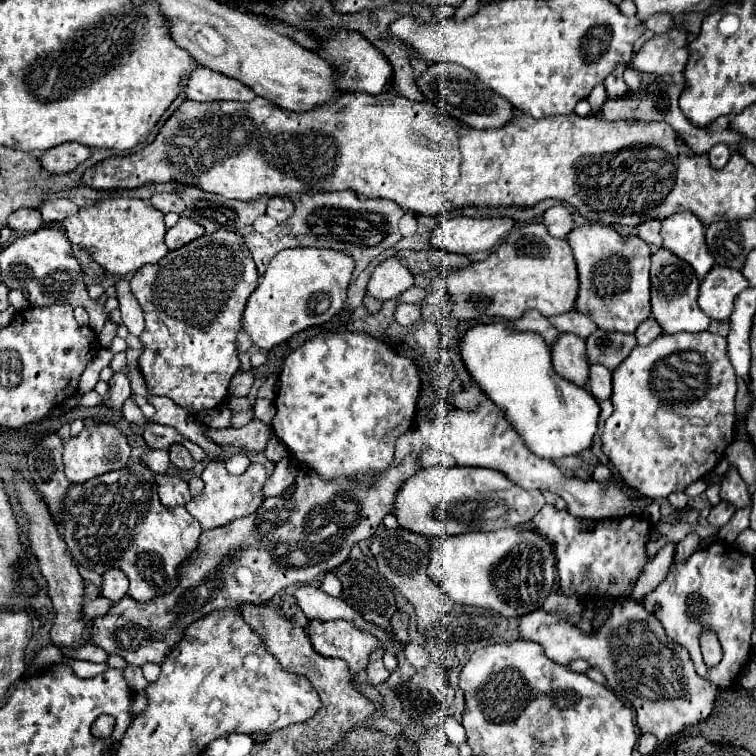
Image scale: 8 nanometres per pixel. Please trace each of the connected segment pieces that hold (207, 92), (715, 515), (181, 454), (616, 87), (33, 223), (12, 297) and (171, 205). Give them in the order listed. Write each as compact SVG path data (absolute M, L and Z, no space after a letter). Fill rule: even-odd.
M198 67L188 77L186 95L192 101L252 101L256 97L250 87L206 67Z
M718 503L716 507L712 507L712 511L710 511L710 515L708 515L708 523L712 525L712 527L722 527L722 525L726 525L728 521L730 521L730 517L734 515L734 507L730 507L730 503Z
M174 443L174 445L170 445L170 461L172 461L172 465L176 467L176 469L180 469L180 471L192 471L194 469L194 459L192 459L192 455L186 451L186 447L182 447L180 443Z
M618 65L604 81L606 85L606 93L608 93L608 99L622 99L622 95L630 95L632 91L628 89L628 85L624 83L622 79L622 73L624 73L626 65Z
M16 209L8 217L8 227L18 231L38 231L42 227L42 217L38 209Z
M19 289L10 290L10 293L8 294L8 298L10 304L16 309L16 311L22 311L22 309L27 309L30 305L28 299L25 298L23 292Z
M160 193L160 195L154 195L150 201L162 213L182 213L186 207L180 195L176 193Z

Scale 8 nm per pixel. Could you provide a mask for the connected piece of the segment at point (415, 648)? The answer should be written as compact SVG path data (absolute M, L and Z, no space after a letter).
M412 641L406 643L406 647L404 647L404 655L406 655L406 659L408 659L416 669L422 669L424 665L430 663L430 655L428 655L428 651L422 649L420 645L412 643Z

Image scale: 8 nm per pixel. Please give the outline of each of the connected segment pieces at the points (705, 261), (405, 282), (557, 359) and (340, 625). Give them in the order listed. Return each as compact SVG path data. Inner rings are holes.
M676 213L662 221L664 247L674 251L680 259L686 259L696 275L702 279L714 265L714 259L708 251L706 237L704 237L704 225L694 213Z
M390 257L374 269L372 279L368 283L368 295L386 301L408 291L412 285L414 277L408 271L408 267L404 267L404 263L400 263L398 257Z
M572 333L560 335L560 339L552 347L552 365L560 377L574 385L584 387L588 381L590 367L584 339Z
M314 619L308 625L308 635L316 653L344 659L352 675L358 675L366 667L370 653L380 647L380 641L372 633L362 631L344 619Z

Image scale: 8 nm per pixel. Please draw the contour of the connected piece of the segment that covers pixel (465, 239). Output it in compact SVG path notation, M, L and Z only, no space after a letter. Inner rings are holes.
M440 215L440 223L434 227L430 243L446 253L482 253L500 245L512 227L512 219L500 217L472 219L466 215Z

